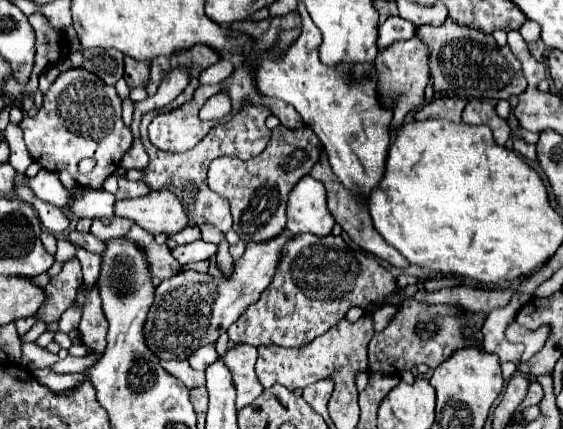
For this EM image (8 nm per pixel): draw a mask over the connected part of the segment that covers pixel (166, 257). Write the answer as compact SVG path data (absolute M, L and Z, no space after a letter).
M133 225L131 231L127 231L123 237L129 239L129 241L135 241L143 249L143 253L147 257L147 263L149 263L149 269L155 277L167 279L167 277L173 277L173 275L179 273L179 263L171 255L169 247L167 245L157 245L151 233Z

